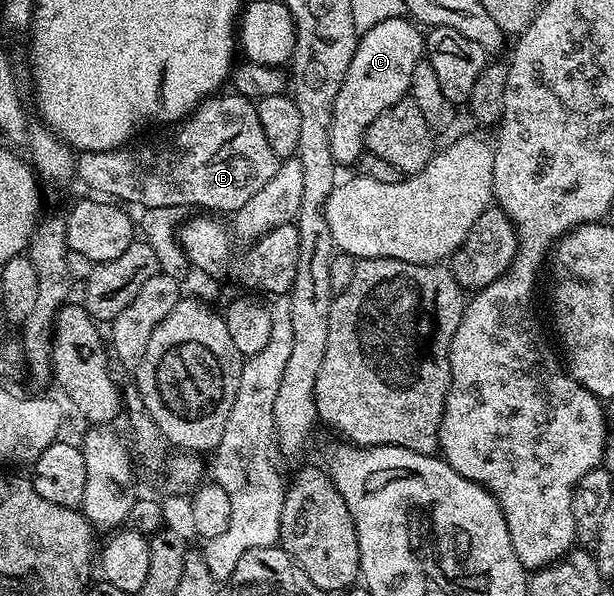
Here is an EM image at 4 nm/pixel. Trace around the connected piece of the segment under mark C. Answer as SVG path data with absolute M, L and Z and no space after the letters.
M408 17L379 21L379 25L360 32L355 57L351 57L347 77L339 85L335 109L331 109L331 157L338 165L356 164L357 158L366 154L365 134L371 121L408 96L411 73L423 58L424 49L422 28Z

